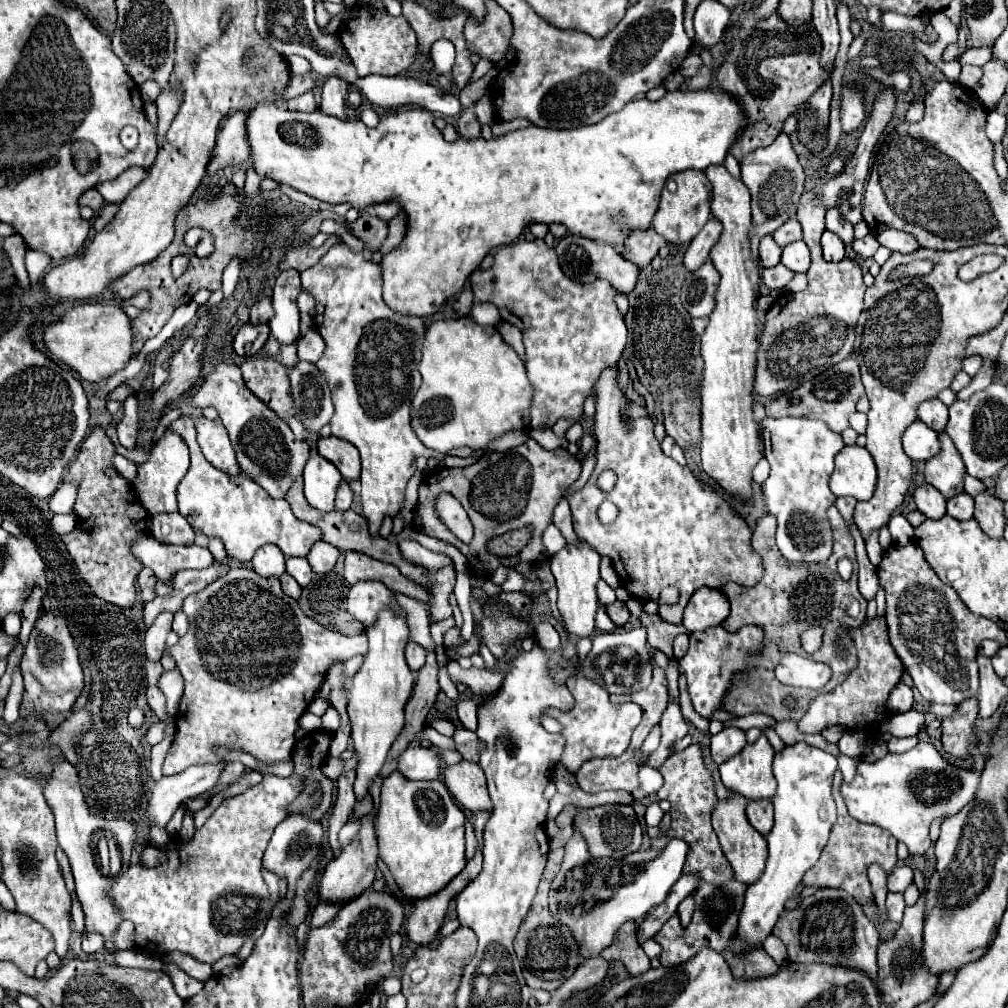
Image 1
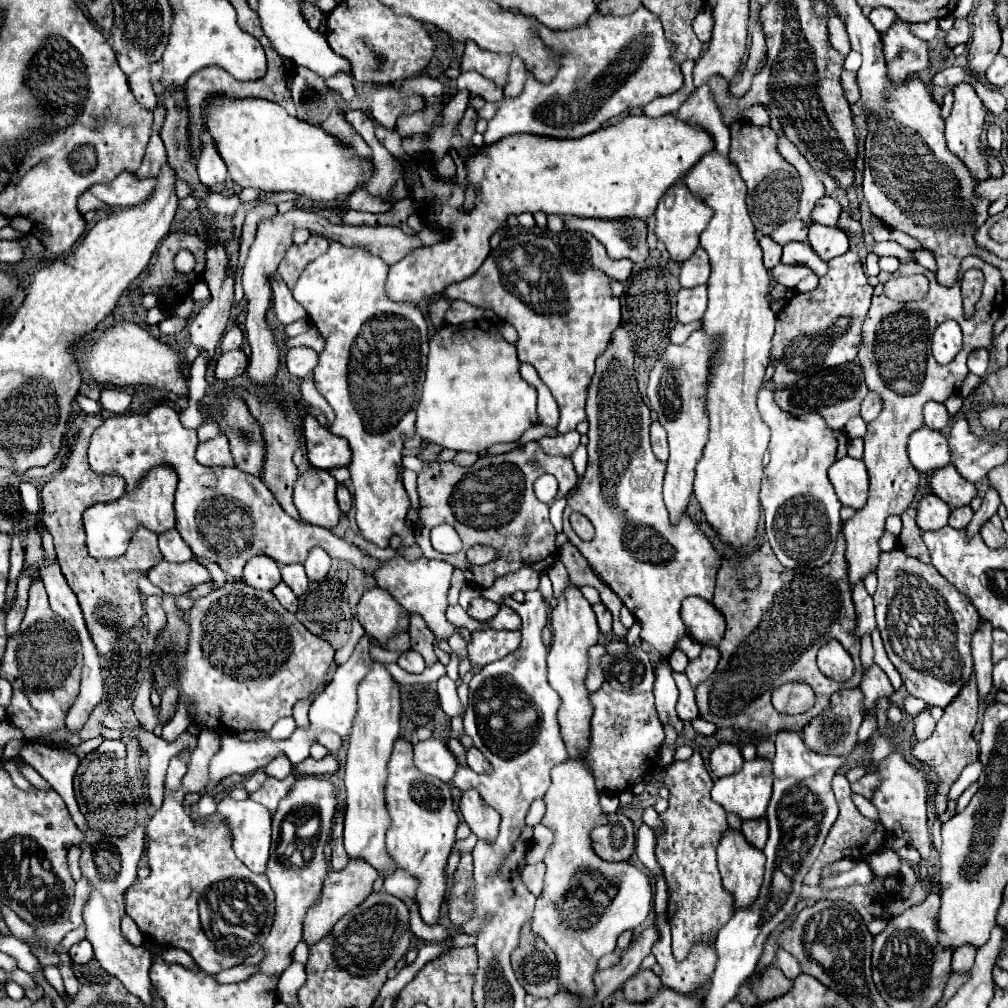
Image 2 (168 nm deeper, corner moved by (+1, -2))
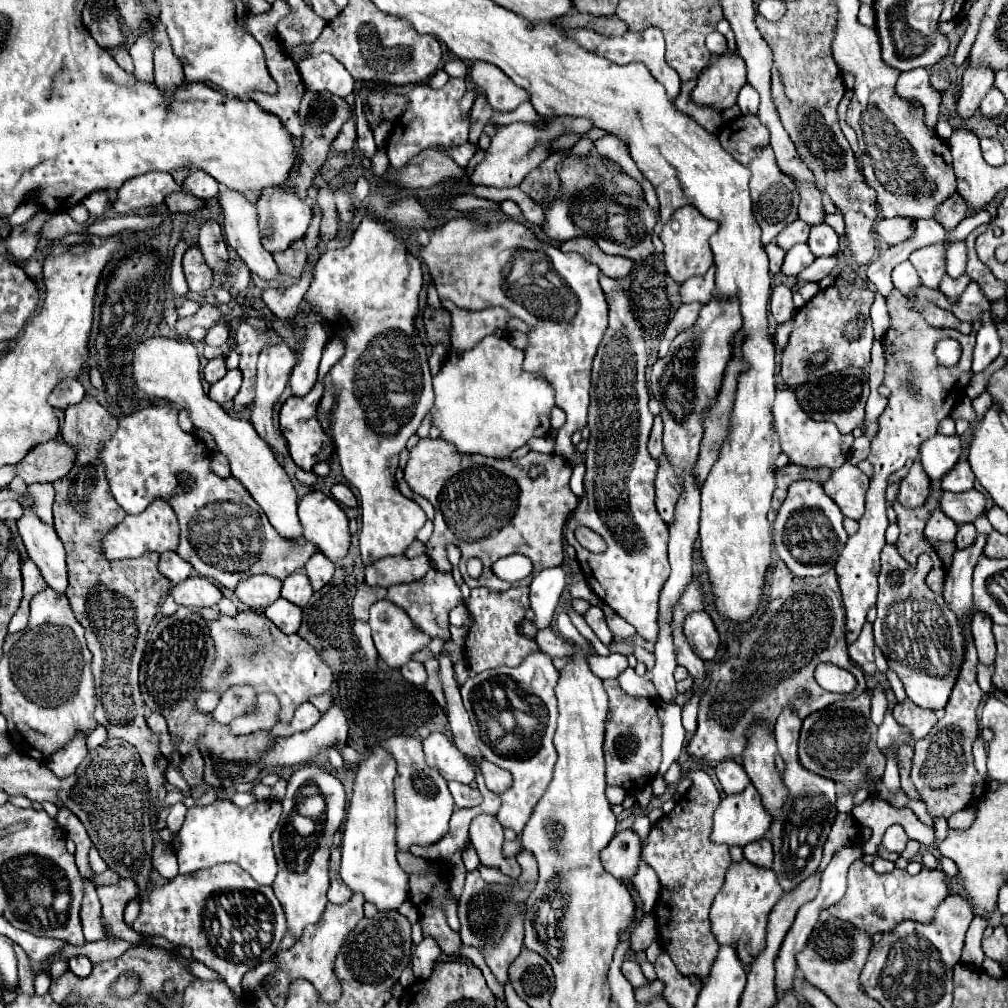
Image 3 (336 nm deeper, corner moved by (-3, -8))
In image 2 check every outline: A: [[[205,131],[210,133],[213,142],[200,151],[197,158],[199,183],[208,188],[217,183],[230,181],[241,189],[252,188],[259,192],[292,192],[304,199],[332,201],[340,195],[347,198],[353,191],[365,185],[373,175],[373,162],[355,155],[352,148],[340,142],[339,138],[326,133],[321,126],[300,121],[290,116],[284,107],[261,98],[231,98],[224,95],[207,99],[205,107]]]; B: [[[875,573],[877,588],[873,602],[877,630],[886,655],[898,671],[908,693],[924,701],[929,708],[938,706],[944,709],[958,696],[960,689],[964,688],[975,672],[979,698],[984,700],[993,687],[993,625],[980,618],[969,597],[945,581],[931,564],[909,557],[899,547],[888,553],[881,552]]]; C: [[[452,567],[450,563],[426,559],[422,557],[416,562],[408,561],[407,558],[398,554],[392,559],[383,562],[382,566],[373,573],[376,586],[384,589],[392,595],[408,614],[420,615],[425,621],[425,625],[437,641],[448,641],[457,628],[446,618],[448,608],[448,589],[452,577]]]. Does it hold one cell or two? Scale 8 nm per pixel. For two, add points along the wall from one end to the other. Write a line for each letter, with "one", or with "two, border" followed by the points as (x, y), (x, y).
A: two, border (213, 142), (225, 165), (228, 180)
B: two, border (981, 619), (970, 640), (973, 671)
C: one

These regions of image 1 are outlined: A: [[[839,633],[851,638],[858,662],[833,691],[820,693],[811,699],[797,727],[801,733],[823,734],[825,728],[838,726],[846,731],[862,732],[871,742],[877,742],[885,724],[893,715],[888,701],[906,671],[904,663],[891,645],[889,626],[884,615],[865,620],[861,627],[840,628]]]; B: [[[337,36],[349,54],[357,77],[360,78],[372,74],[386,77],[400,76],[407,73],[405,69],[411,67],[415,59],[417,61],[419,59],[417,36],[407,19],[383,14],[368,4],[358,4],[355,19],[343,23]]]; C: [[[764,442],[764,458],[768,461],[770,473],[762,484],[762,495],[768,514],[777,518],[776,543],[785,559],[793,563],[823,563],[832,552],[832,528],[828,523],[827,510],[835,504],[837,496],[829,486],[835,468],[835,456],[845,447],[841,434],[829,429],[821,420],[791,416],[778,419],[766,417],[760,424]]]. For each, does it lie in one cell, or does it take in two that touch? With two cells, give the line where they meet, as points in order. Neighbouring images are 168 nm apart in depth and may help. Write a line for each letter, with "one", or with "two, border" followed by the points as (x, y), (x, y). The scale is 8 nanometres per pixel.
A: one
B: one
C: one

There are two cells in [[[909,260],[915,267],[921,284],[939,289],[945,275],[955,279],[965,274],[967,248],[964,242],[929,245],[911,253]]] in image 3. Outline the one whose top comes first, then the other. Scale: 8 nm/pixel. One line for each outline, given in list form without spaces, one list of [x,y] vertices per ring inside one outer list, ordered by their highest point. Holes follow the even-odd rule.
[[[957,242],[945,246],[945,267],[949,277],[957,278],[965,274],[967,262],[967,248],[964,242]]]
[[[945,244],[929,245],[910,254],[909,260],[920,277],[921,284],[939,289],[946,274]]]

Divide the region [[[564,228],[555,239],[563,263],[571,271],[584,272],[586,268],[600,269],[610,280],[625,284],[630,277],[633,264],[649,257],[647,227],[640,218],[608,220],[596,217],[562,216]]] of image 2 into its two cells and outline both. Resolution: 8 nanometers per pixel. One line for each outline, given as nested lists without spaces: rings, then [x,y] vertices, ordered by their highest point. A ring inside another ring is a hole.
[[[562,216],[565,230],[586,232],[604,245],[611,259],[629,259],[633,264],[649,257],[647,227],[640,218],[608,220],[596,217]]]
[[[562,230],[555,237],[563,263],[571,271],[584,272],[586,268],[600,269],[610,280],[625,284],[630,277],[633,262],[629,259],[611,259],[604,245],[593,235],[575,230]]]

